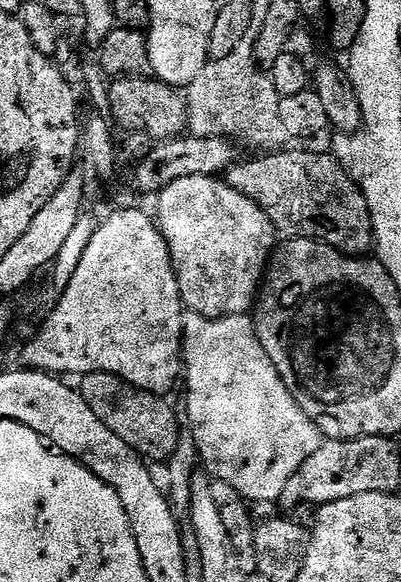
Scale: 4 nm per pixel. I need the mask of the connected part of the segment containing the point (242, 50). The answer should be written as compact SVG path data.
M248 28L232 51L208 59L185 88L190 135L225 137L253 146L284 143L288 139L280 114L280 91L255 59L255 35Z

